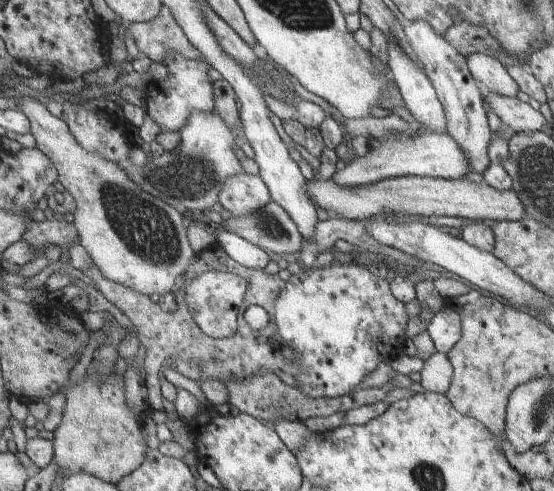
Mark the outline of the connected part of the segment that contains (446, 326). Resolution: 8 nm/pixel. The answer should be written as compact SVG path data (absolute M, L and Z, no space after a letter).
M445 306L441 311L434 313L427 330L437 351L447 354L461 337L461 320L455 311Z

